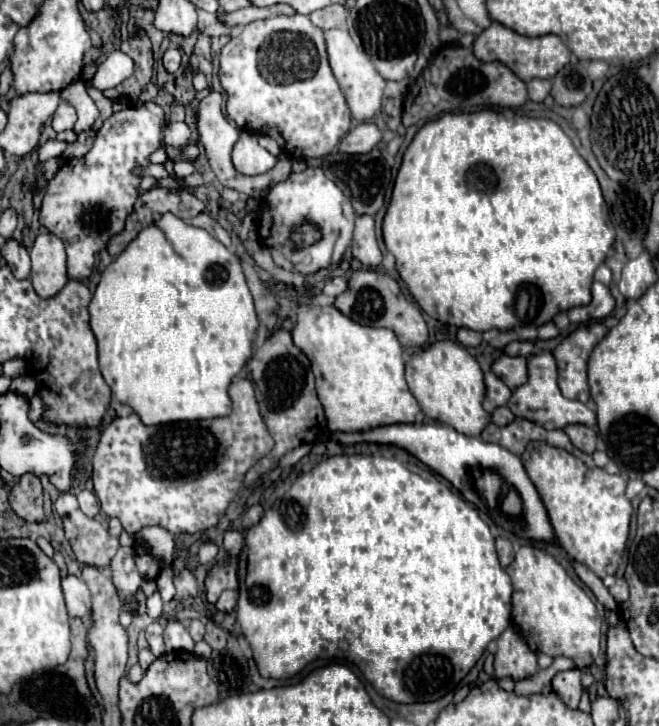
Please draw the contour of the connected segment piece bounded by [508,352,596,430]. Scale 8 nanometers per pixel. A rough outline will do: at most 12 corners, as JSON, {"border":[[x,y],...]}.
{"border":[[550,352],[528,360],[514,416],[546,430],[596,424],[592,406],[564,398]]}

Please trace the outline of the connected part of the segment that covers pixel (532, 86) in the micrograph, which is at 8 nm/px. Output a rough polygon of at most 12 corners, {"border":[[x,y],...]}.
{"border":[[550,80],[528,82],[528,98],[542,102],[552,88]]}

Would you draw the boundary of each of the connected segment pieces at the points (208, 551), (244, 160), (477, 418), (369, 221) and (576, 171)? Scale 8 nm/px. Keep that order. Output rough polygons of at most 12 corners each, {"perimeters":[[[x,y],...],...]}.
{"perimeters":[[[212,542],[200,546],[200,564],[214,560],[218,548]],[[244,130],[234,144],[232,162],[238,172],[272,170],[278,156]],[[442,340],[414,354],[406,382],[430,420],[480,436],[484,374]],[[356,218],[352,254],[364,266],[382,264],[374,218]],[[442,114],[384,244],[486,332],[590,304],[616,232],[548,118]]]}

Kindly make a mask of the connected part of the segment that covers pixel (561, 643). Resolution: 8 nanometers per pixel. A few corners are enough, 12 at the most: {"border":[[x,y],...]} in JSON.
{"border":[[542,548],[506,572],[512,624],[536,654],[600,654],[602,618]]}

